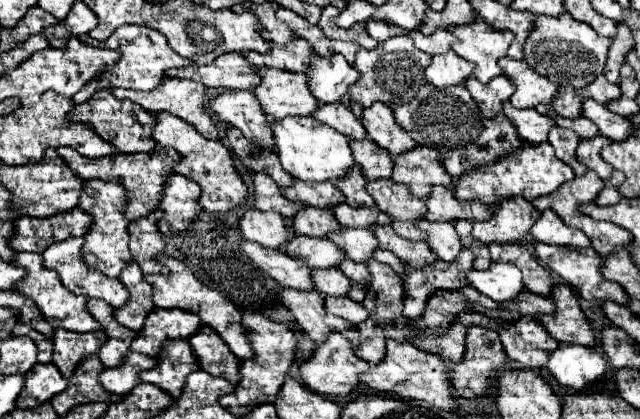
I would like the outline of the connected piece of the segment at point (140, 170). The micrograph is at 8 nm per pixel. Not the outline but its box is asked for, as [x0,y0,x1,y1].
[59,148,181,220]

